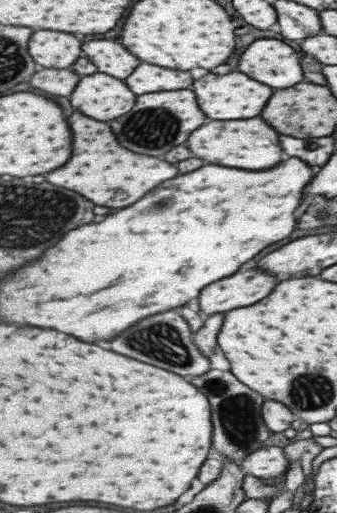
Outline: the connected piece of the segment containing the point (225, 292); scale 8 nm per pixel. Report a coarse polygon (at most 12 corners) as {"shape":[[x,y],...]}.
{"shape":[[248,269],[206,286],[210,315],[266,299],[280,279]]}

